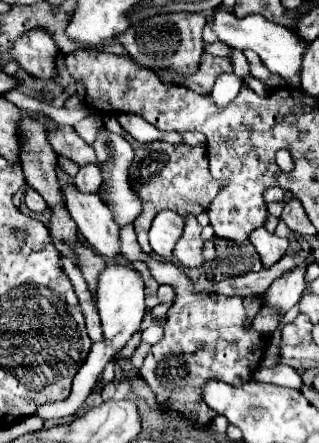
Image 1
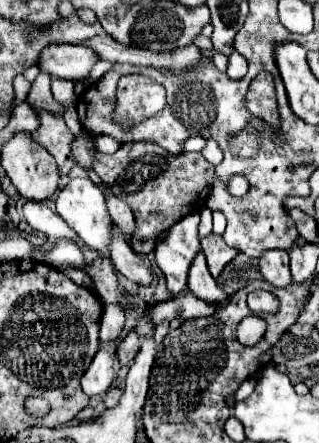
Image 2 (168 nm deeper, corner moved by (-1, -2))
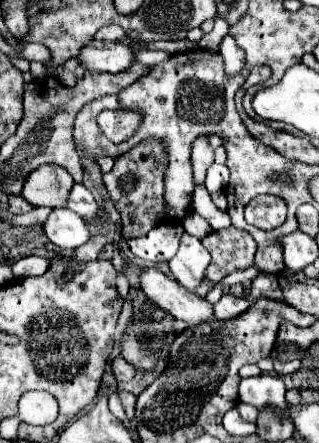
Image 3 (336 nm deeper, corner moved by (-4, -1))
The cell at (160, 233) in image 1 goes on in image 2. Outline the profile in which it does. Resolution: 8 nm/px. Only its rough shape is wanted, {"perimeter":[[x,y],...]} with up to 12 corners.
{"perimeter":[[199,214],[179,220],[155,260],[171,294],[187,288],[199,254]]}

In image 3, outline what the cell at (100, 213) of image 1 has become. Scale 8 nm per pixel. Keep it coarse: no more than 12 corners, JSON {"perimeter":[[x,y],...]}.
{"perimeter":[[156,267],[140,269],[140,289],[190,327],[214,317],[212,305]]}

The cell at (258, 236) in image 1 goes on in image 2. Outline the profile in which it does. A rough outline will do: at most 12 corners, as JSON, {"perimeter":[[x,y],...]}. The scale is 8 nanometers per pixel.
{"perimeter":[[267,250],[259,258],[263,278],[275,288],[293,284],[289,254]]}

